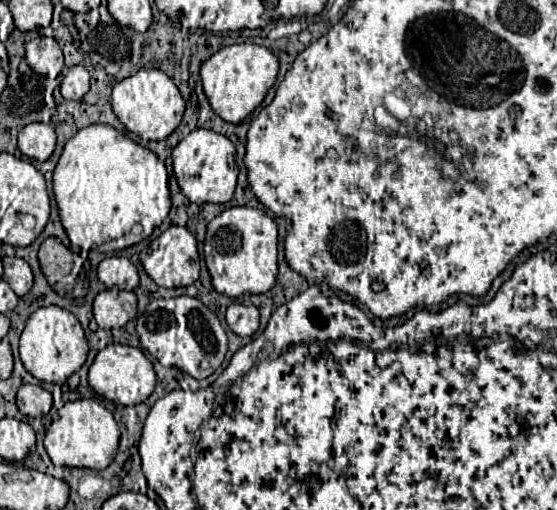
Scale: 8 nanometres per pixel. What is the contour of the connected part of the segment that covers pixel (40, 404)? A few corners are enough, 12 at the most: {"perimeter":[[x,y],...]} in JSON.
{"perimeter":[[23,384],[17,392],[19,412],[37,418],[51,410],[47,390]]}

